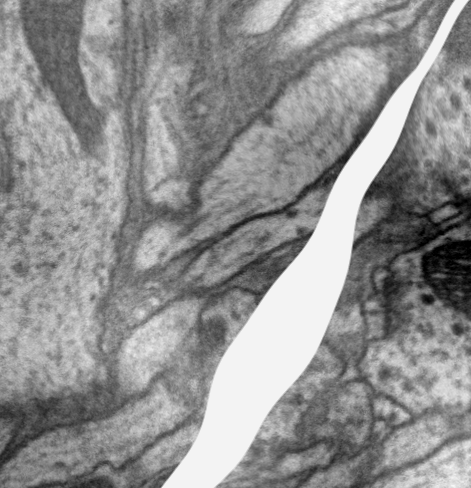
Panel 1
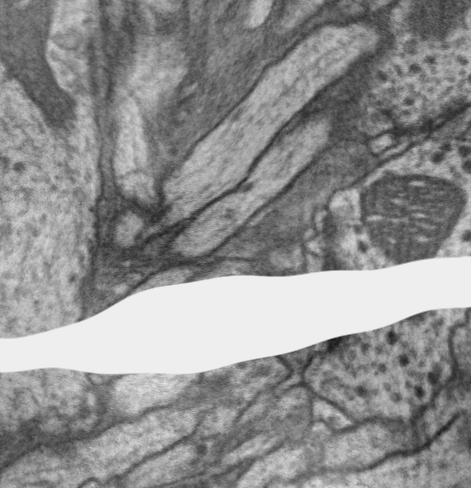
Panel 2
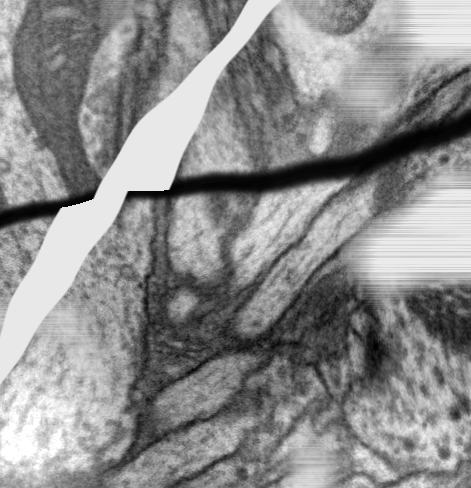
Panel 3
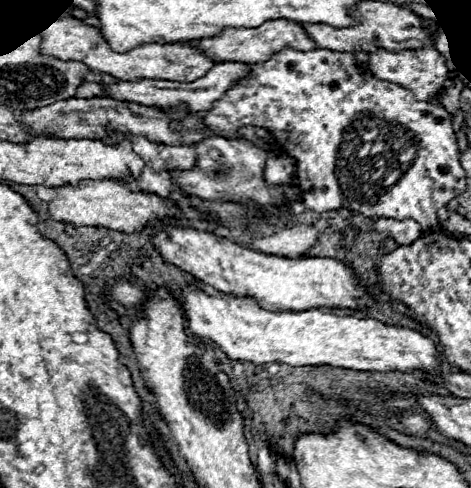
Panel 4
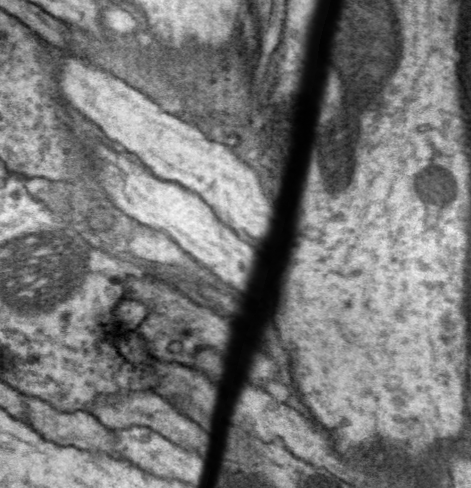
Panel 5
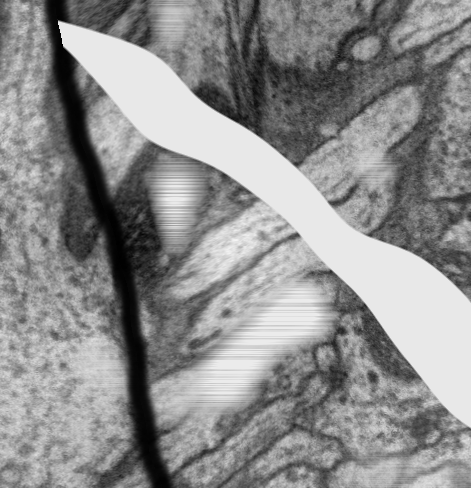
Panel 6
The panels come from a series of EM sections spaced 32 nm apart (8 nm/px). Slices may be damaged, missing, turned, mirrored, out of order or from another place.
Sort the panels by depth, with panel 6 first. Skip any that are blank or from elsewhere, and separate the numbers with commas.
6, 5, 4, 3, 2, 1

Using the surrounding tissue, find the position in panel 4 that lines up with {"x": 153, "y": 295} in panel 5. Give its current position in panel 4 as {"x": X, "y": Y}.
{"x": 273, "y": 193}

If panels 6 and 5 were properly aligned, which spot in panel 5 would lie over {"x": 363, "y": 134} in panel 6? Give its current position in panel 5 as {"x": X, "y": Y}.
{"x": 128, "y": 110}

